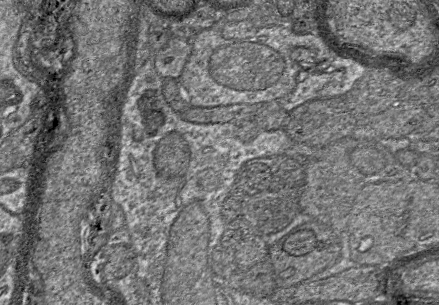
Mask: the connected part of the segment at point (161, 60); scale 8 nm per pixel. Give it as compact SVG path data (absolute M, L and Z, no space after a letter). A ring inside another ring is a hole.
M171 36L165 47L153 52L157 73L162 78L178 79L191 52L191 41Z

